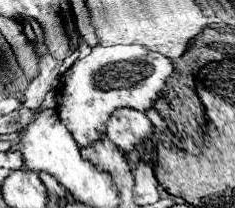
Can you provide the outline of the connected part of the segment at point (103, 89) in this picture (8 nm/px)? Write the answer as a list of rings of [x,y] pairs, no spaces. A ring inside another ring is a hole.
[[[96,45],[92,53],[76,61],[62,77],[58,85],[58,117],[64,127],[72,133],[80,147],[92,145],[106,133],[108,117],[118,107],[130,107],[148,111],[154,101],[164,93],[166,81],[174,67],[168,57],[154,53],[142,45]]]

